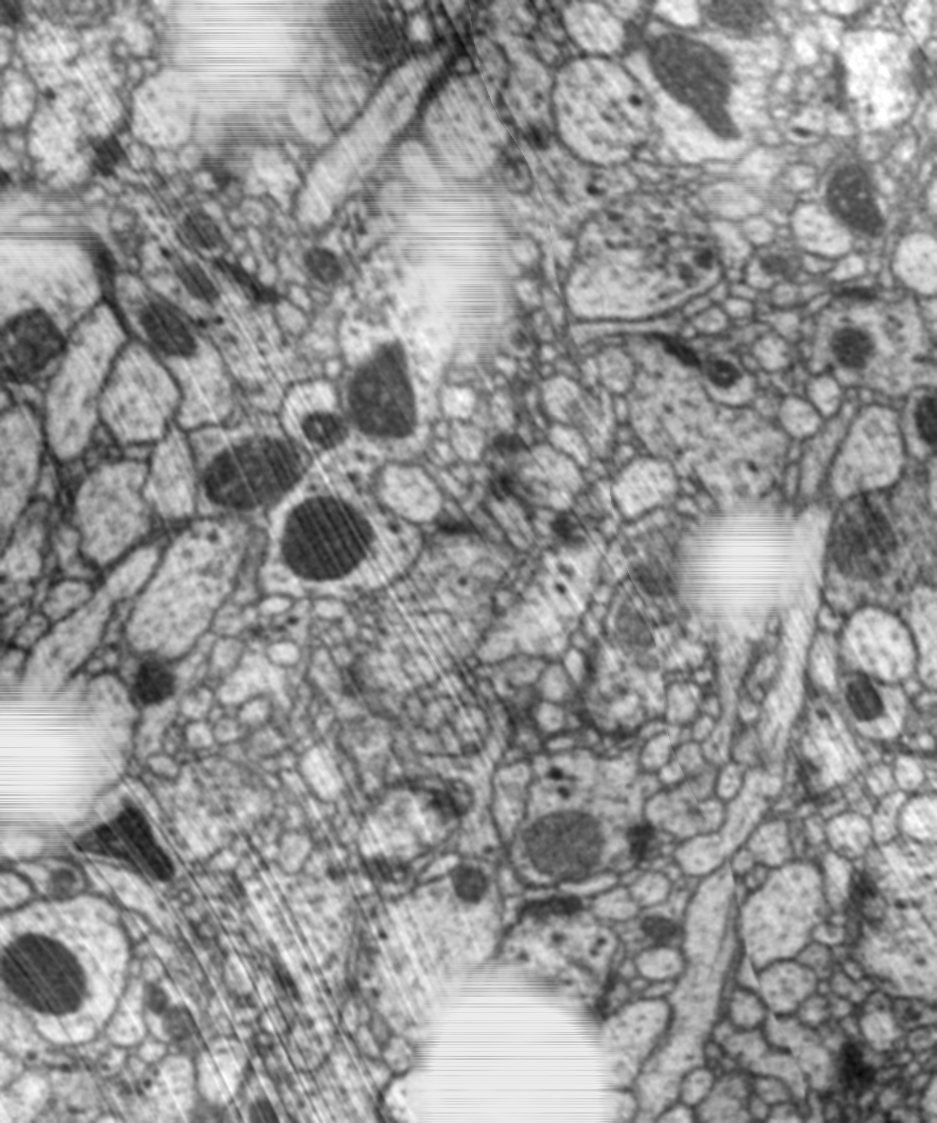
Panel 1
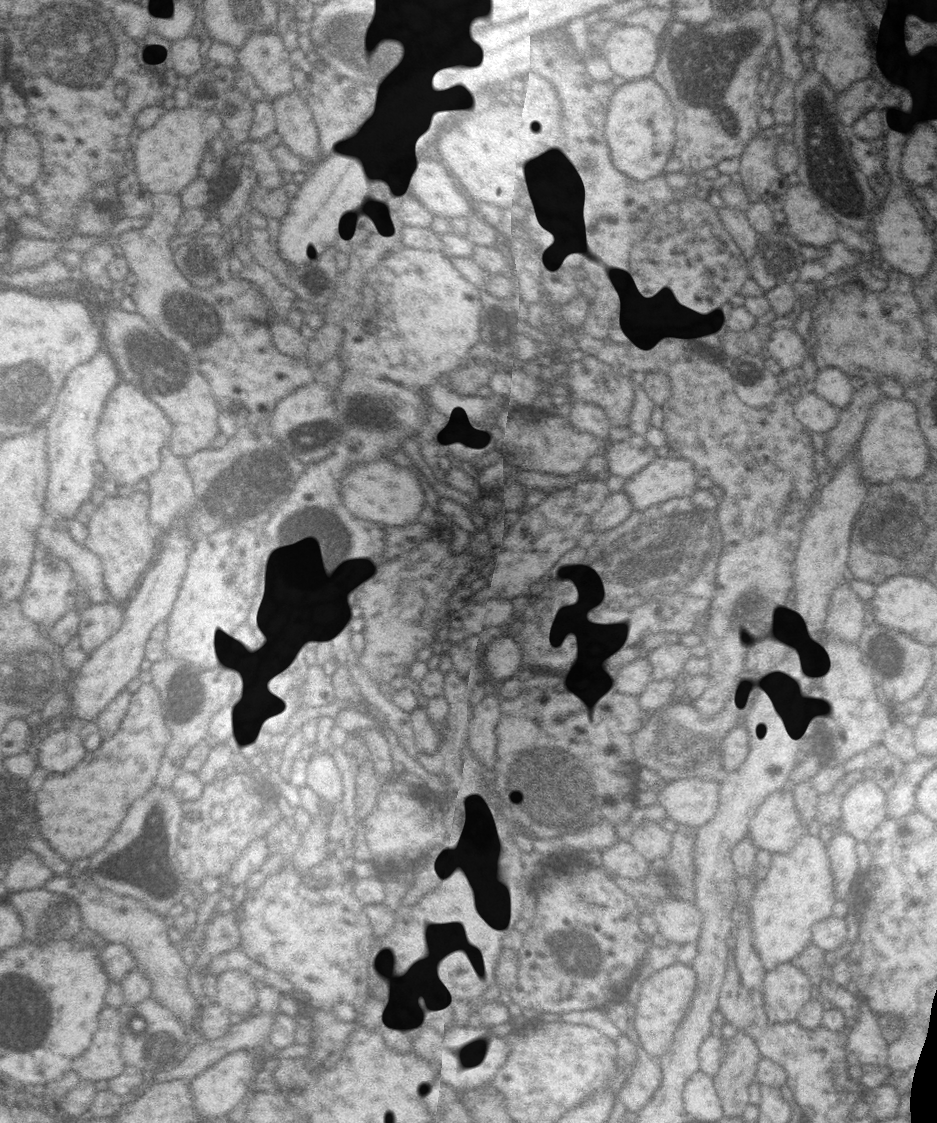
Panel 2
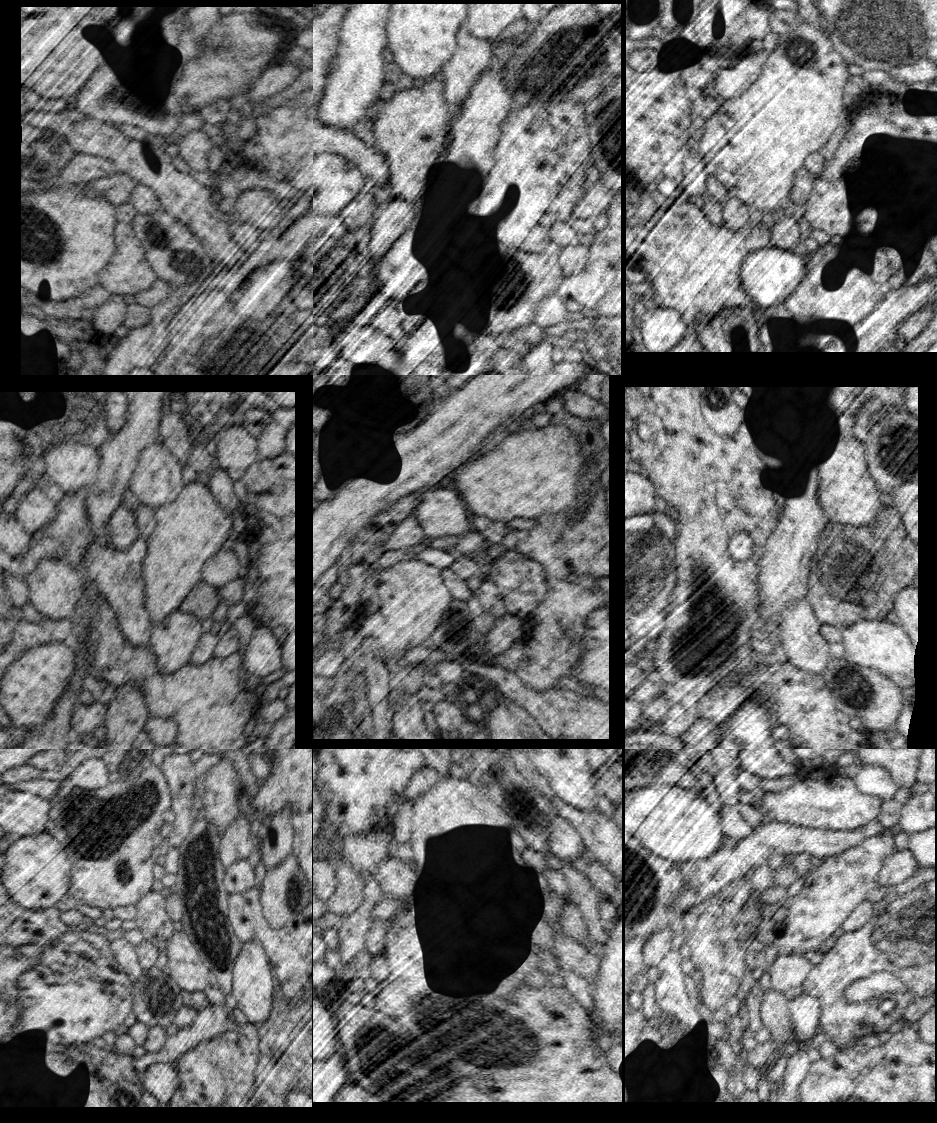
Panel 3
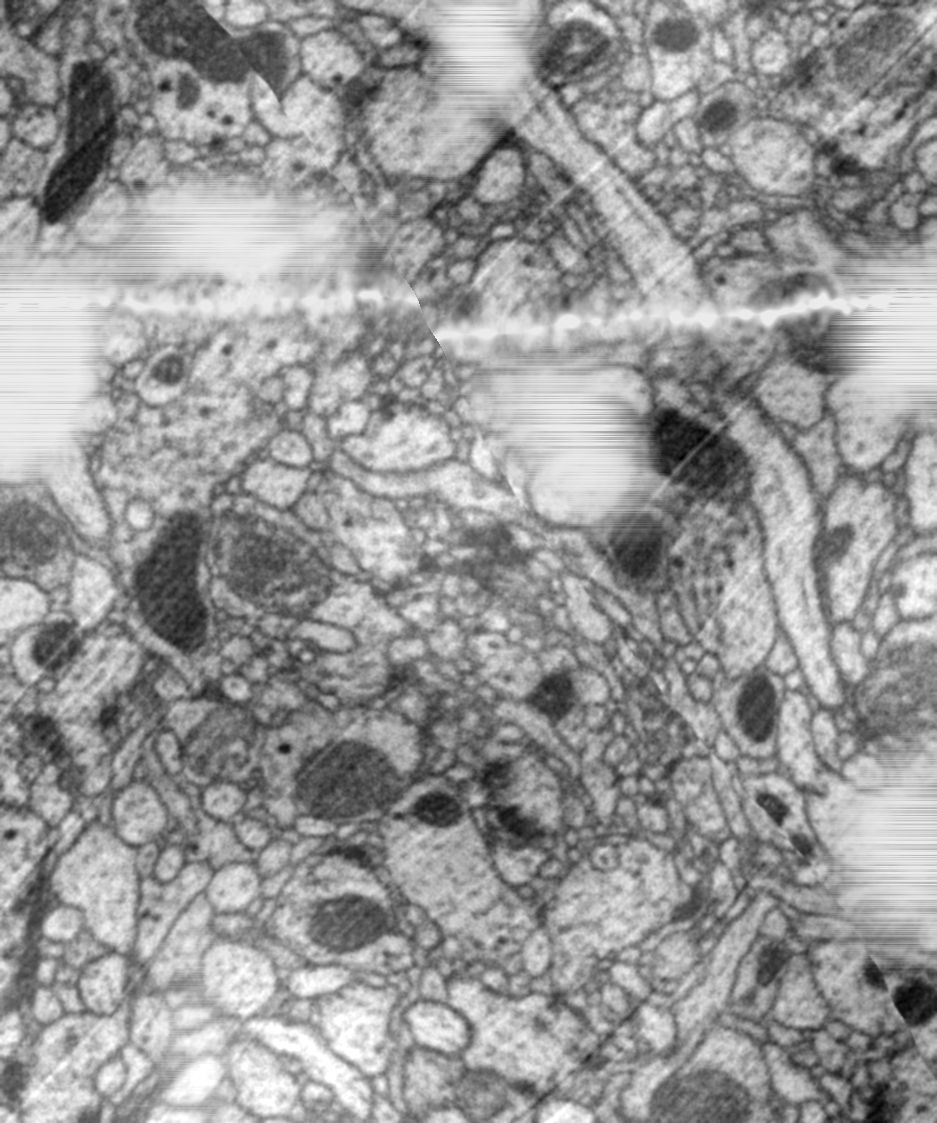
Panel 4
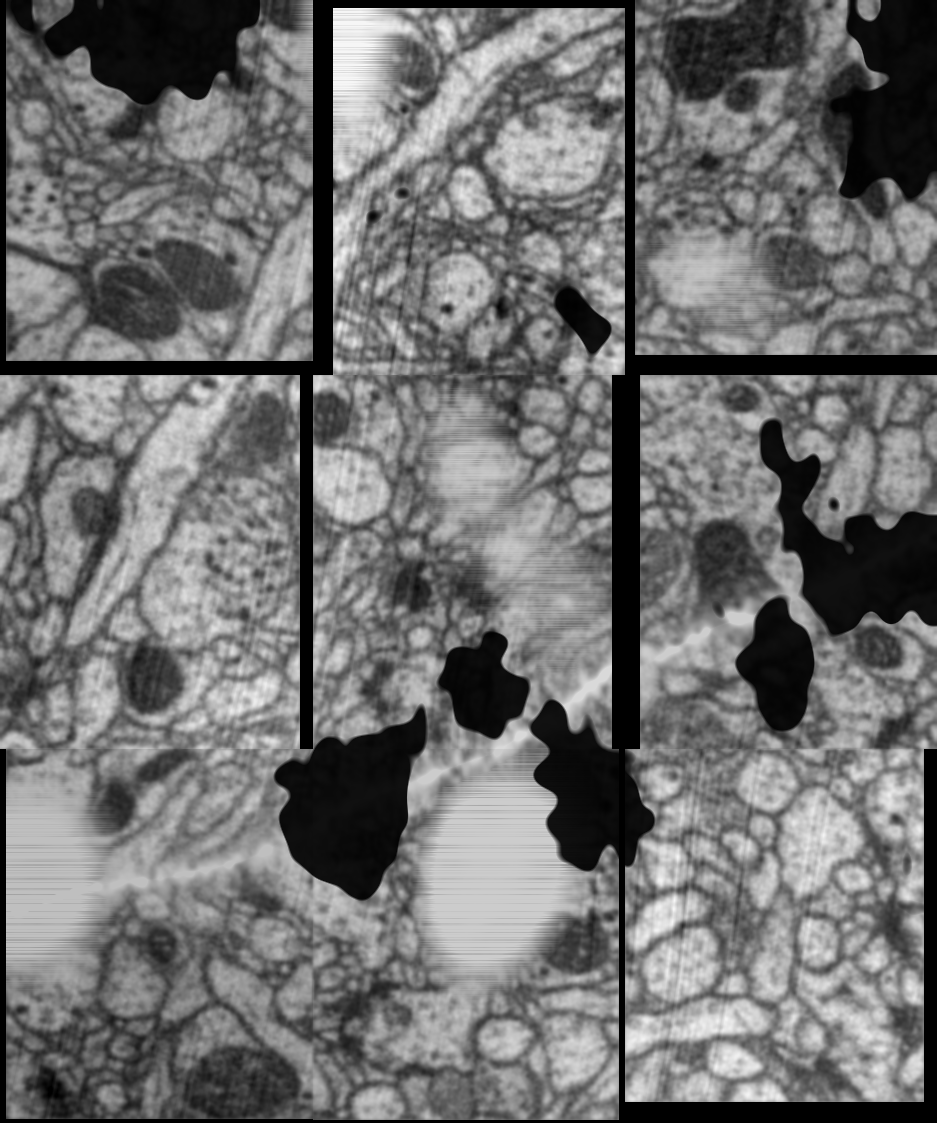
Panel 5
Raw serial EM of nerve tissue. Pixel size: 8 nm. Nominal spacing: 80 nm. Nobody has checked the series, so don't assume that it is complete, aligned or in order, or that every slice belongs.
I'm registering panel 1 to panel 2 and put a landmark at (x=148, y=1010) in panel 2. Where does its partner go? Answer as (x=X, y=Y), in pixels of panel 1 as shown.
(x=165, y=981)

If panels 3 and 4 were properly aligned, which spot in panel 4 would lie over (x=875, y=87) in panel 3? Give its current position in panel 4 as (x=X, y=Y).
(x=351, y=839)

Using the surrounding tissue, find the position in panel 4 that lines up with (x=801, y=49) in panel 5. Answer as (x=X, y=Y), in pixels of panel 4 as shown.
(x=134, y=47)

